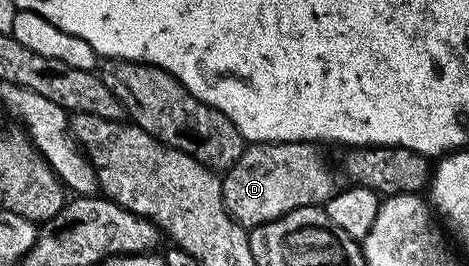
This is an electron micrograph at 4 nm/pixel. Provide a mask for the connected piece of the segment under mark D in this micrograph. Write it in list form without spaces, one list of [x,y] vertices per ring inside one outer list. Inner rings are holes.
[[[257,142],[248,145],[243,154],[222,175],[223,203],[231,219],[244,228],[277,220],[283,214],[306,206],[322,207],[337,193],[335,178],[323,159],[318,145],[309,142]]]

